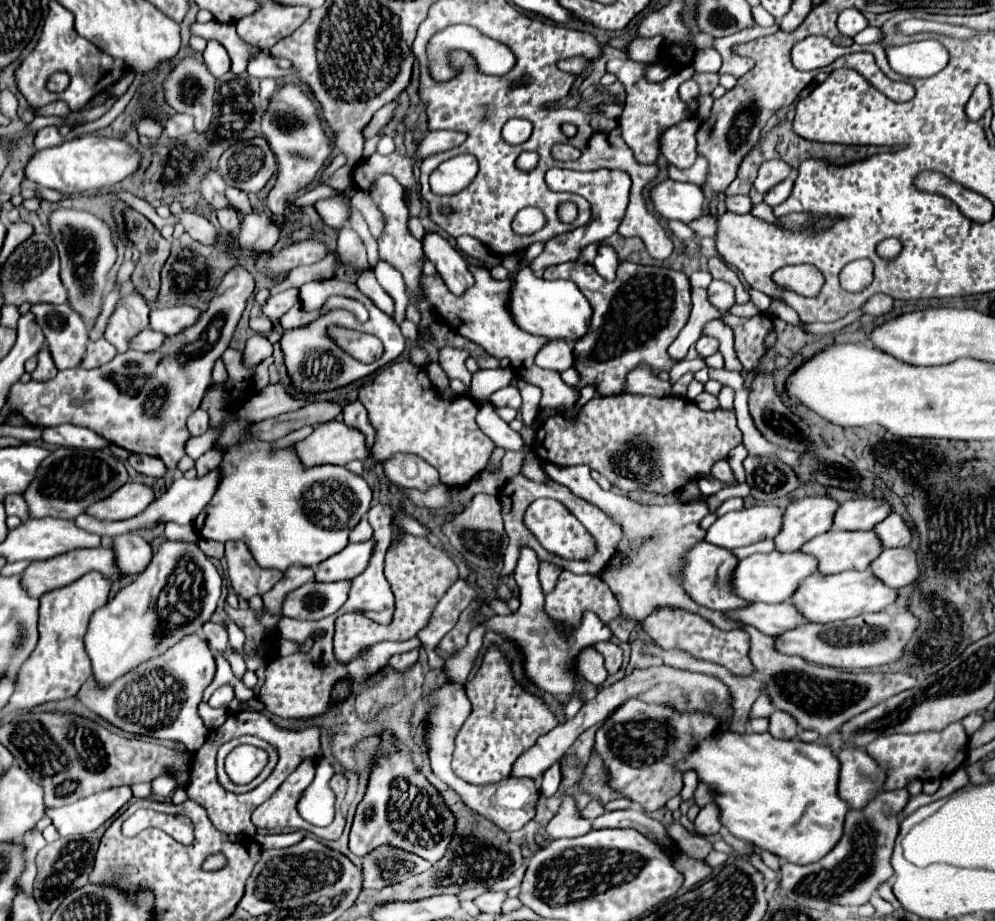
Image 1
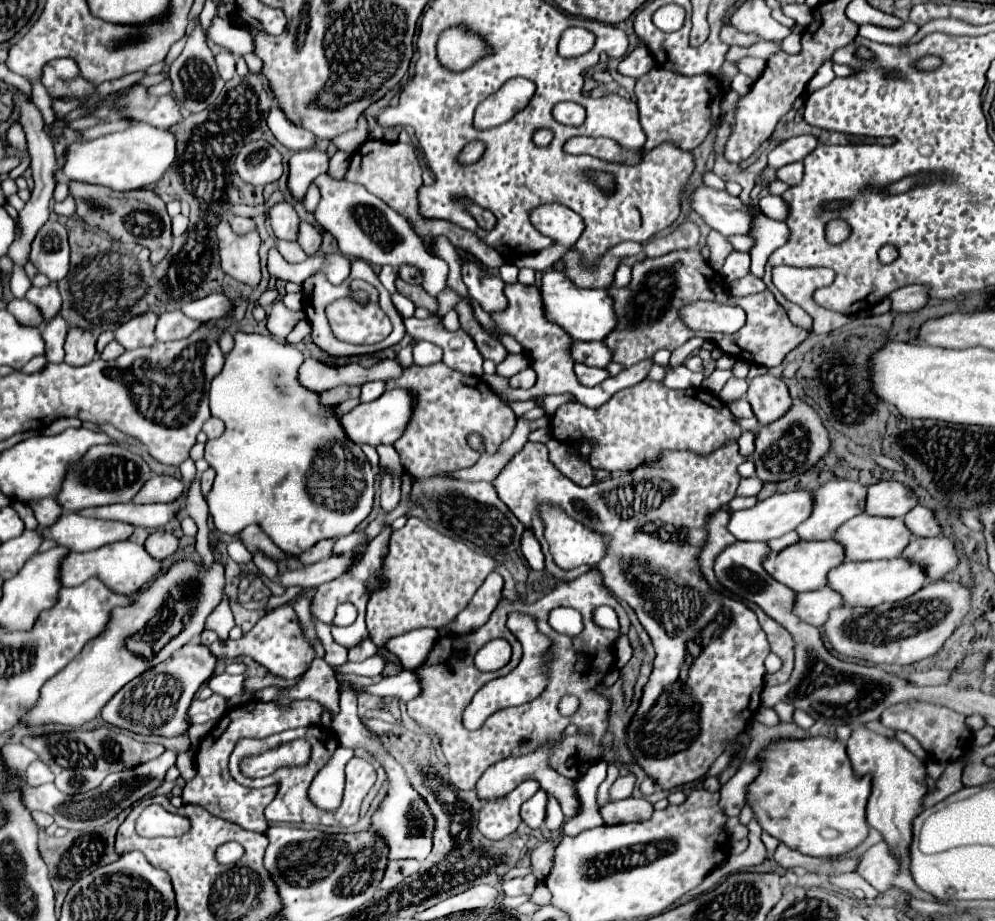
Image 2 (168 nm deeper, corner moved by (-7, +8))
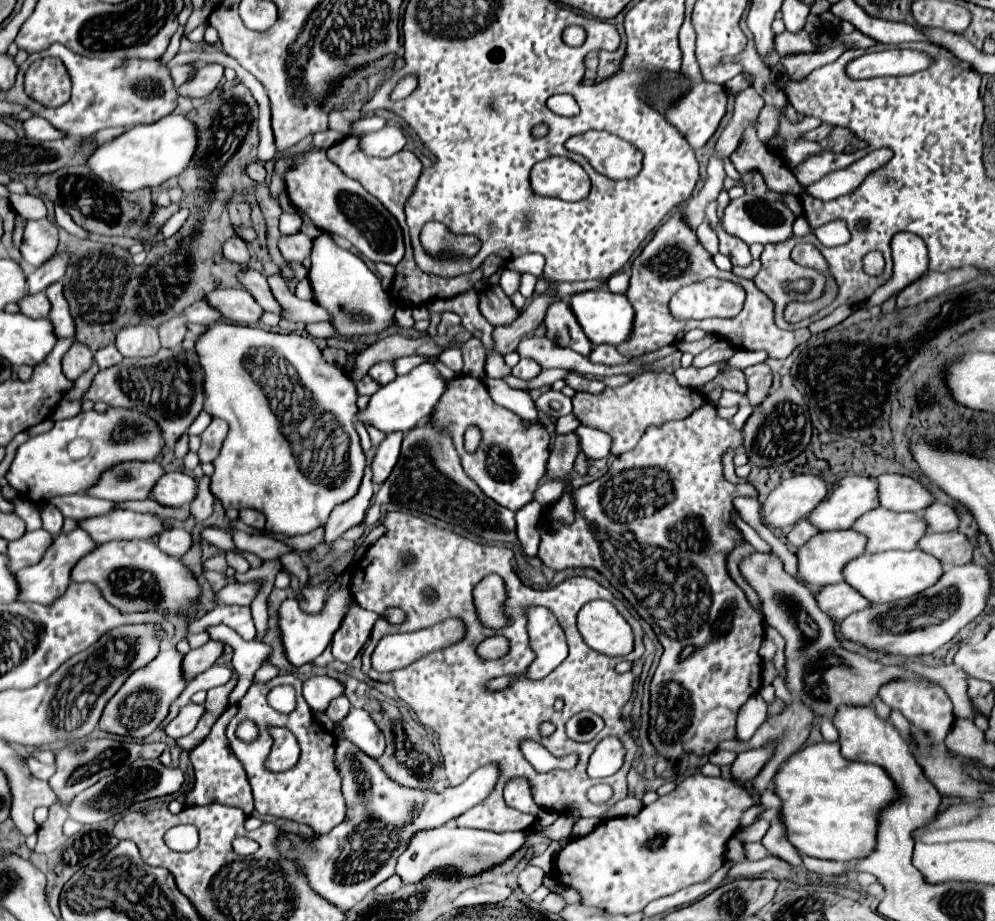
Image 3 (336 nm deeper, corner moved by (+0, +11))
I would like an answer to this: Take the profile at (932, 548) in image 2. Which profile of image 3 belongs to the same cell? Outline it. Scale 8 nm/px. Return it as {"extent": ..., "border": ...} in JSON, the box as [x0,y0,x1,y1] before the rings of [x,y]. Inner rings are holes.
{"extent":[919,532,973,564],"border":[[[943,532],[943,534],[927,534],[919,548],[931,552],[943,564],[967,564],[973,558],[973,544],[961,532]]]}

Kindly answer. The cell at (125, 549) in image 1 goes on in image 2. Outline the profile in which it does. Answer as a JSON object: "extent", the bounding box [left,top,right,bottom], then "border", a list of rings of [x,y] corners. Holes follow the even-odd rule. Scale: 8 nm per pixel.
{"extent":[144,531,178,559],"border":[[[154,531],[148,535],[144,549],[154,557],[154,559],[166,559],[170,555],[174,555],[174,551],[178,549],[178,539],[168,533],[168,531]]]}

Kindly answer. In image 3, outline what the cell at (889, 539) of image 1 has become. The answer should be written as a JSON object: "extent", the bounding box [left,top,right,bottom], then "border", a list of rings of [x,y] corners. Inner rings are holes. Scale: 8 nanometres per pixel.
{"extent":[923,502,961,532],"border":[[[941,502],[931,504],[923,512],[923,516],[929,524],[929,532],[949,532],[949,530],[957,530],[961,524],[961,516],[957,514],[957,510],[949,504],[941,504]]]}

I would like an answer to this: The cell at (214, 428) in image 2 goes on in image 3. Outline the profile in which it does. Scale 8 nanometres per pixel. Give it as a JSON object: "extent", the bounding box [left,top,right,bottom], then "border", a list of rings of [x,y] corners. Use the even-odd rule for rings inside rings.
{"extent":[199,418,229,462],"border":[[[213,418],[209,428],[201,434],[201,448],[199,448],[201,462],[213,462],[217,458],[217,454],[223,446],[223,440],[227,436],[227,430],[229,430],[229,426],[223,420]]]}

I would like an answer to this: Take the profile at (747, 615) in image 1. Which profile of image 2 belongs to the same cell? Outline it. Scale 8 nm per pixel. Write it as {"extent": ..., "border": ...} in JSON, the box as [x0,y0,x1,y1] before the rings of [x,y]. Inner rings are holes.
{"extent":[792,587,842,627],"border":[[[824,587],[818,591],[798,593],[792,613],[804,623],[820,627],[828,619],[828,613],[834,607],[842,607],[842,599],[838,599],[836,591],[830,591],[828,587]]]}

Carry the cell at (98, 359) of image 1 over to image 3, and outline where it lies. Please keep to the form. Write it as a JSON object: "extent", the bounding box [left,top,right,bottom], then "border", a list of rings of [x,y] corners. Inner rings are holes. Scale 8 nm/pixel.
{"extent":[95,344,123,370],"border":[[[109,344],[107,348],[101,348],[99,352],[95,352],[95,362],[97,362],[97,366],[99,366],[101,370],[111,368],[111,366],[119,364],[121,360],[123,360],[123,356],[121,356],[121,352],[119,352],[113,344]]]}

